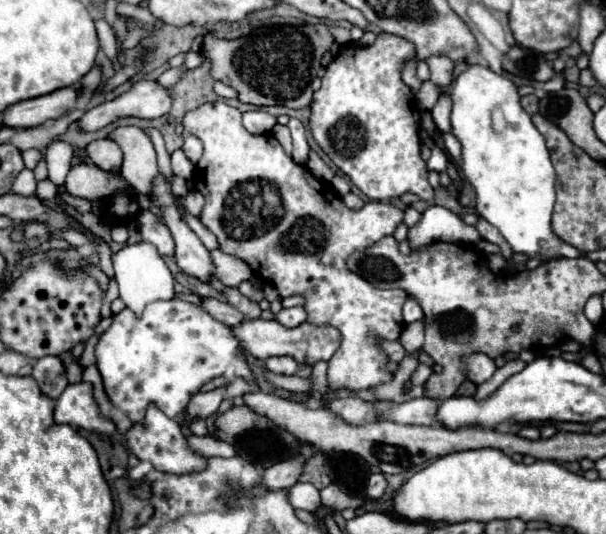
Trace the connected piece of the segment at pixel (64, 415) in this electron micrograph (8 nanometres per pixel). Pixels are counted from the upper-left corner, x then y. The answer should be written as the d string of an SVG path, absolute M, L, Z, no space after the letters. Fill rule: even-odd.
M87 382L65 388L55 402L55 422L93 430L103 436L111 436L115 432L115 424L99 414L99 408L93 400L93 386Z

